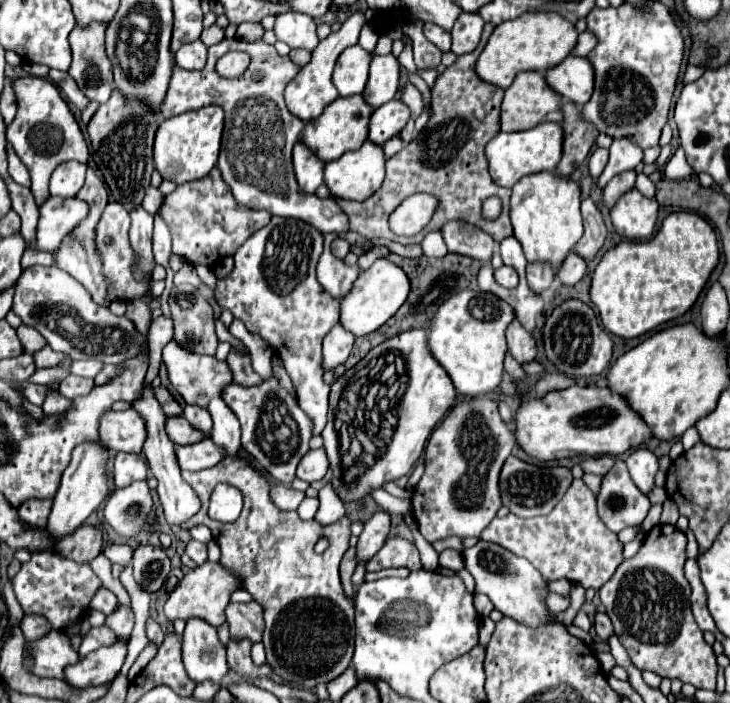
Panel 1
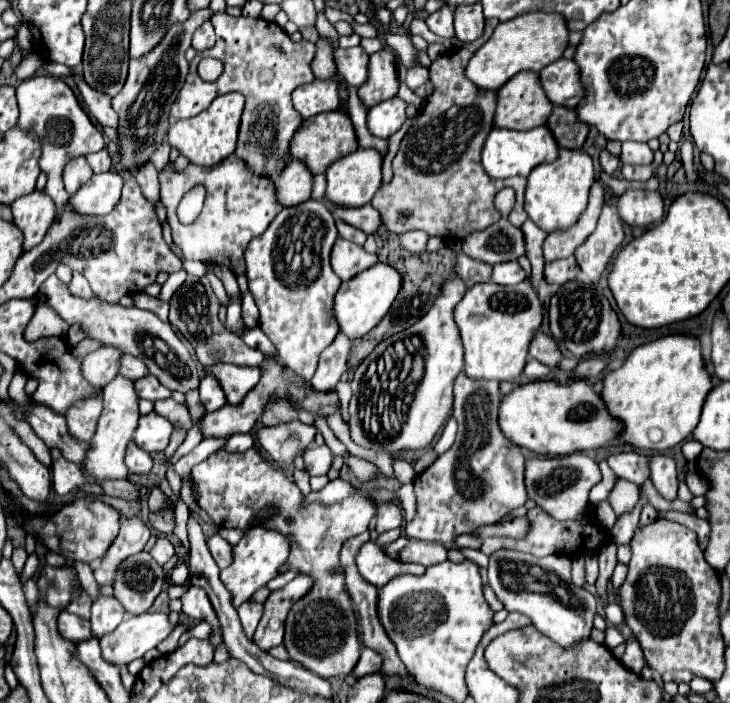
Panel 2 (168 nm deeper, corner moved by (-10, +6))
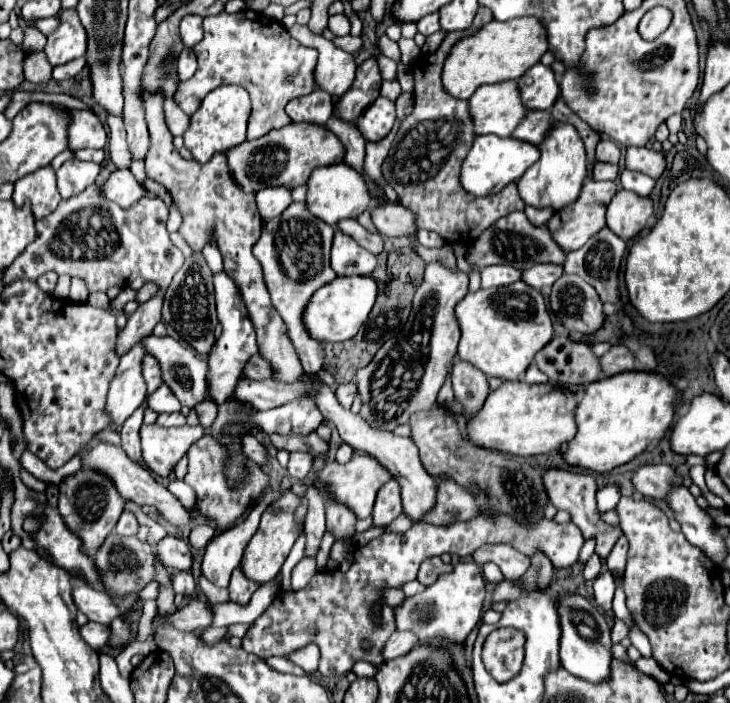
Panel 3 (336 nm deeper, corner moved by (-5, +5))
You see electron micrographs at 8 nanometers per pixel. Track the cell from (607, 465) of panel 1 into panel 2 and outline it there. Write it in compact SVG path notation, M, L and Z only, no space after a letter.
M621 452L613 454L607 458L611 470L629 482L643 484L649 478L649 468L647 468L647 456L635 454L635 452Z

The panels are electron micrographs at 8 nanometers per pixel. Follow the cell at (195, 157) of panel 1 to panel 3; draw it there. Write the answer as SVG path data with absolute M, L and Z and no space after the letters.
M220 85L218 89L210 91L204 97L198 111L192 115L190 129L184 133L184 145L190 149L190 153L198 163L210 161L214 153L228 151L230 147L236 147L242 141L246 141L246 125L248 125L250 111L252 105L246 89L238 85Z

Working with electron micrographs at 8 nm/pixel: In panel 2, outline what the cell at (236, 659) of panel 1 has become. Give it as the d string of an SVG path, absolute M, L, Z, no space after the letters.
M241 604L239 606L239 618L241 618L241 624L243 624L243 630L245 630L245 636L249 640L253 640L253 634L255 634L255 628L261 620L261 614L263 614L263 606L261 604Z

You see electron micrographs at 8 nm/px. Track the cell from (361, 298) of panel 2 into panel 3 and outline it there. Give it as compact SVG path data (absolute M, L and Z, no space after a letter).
M360 275L336 277L328 285L322 285L322 289L318 289L314 293L314 297L310 297L310 301L306 303L306 309L302 311L306 331L310 331L310 337L314 337L322 343L352 339L358 333L358 329L362 327L362 323L366 321L370 309L374 307L376 289L378 287L372 277L360 277Z

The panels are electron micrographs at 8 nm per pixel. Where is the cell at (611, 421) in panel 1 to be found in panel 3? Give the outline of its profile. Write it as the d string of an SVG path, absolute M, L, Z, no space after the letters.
M504 381L496 391L488 393L478 413L466 417L466 433L476 445L510 455L530 457L552 453L576 435L574 407L574 393L552 383L528 385L524 381Z

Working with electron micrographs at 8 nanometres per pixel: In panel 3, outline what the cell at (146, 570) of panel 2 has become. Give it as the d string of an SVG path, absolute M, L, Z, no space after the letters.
M110 533L98 549L94 561L98 569L102 569L106 587L118 595L140 593L140 589L154 579L154 549L138 537L118 537L116 533Z

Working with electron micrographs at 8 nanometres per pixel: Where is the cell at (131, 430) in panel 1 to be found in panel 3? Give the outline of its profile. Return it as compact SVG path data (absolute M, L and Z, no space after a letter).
M142 425L142 459L150 471L160 477L168 477L176 463L202 435L204 429L200 425L184 425L172 429L158 425Z

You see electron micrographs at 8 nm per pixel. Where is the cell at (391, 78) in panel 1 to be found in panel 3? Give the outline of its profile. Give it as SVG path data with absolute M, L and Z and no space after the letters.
M366 59L356 69L354 85L334 103L334 113L338 113L338 117L342 117L344 121L356 123L360 113L380 95L380 85L382 77L376 59Z

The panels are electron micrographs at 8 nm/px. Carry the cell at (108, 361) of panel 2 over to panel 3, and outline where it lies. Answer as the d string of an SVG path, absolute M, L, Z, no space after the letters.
M158 289L158 293L148 299L146 303L138 305L136 313L130 315L126 329L120 333L118 343L116 343L116 351L118 355L126 353L140 337L146 337L152 333L152 329L158 325L160 321L160 309L162 309L162 301L164 301L164 289Z

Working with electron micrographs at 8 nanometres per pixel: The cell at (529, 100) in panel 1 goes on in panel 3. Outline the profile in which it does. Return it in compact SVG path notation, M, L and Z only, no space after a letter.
M516 81L480 85L468 99L468 105L476 135L494 133L498 137L510 137L526 115Z

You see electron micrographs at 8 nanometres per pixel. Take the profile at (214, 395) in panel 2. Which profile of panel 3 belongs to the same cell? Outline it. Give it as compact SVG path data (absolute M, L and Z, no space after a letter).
M226 271L214 273L214 291L216 291L216 307L218 307L218 321L222 325L222 335L214 343L214 349L208 355L208 363L210 363L208 385L210 385L212 399L216 401L216 405L220 405L232 393L232 389L236 385L236 379L242 371L242 365L246 365L246 361L252 355L258 354L259 349L256 333L254 333L254 325L248 319L246 307L242 305L242 297L238 293L238 287L234 285L234 279L226 275Z

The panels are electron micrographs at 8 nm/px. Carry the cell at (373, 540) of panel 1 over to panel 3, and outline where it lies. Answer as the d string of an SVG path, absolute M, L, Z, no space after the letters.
M388 481L376 495L374 505L374 525L386 527L402 513L402 499L400 499L400 485L398 481Z

